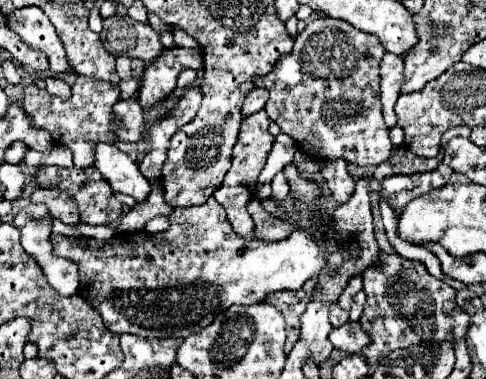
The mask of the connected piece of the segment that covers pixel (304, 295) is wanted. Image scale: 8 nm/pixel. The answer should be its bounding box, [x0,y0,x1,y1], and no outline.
[265,279,319,355]

